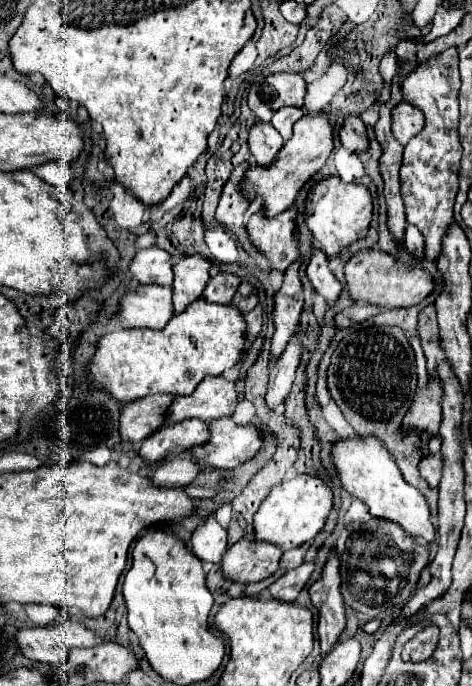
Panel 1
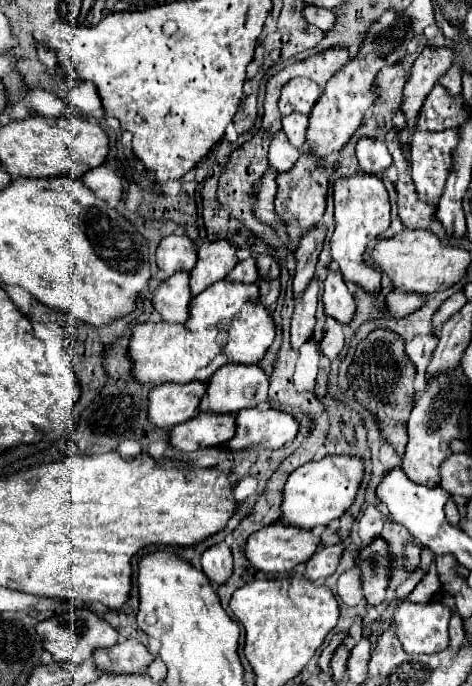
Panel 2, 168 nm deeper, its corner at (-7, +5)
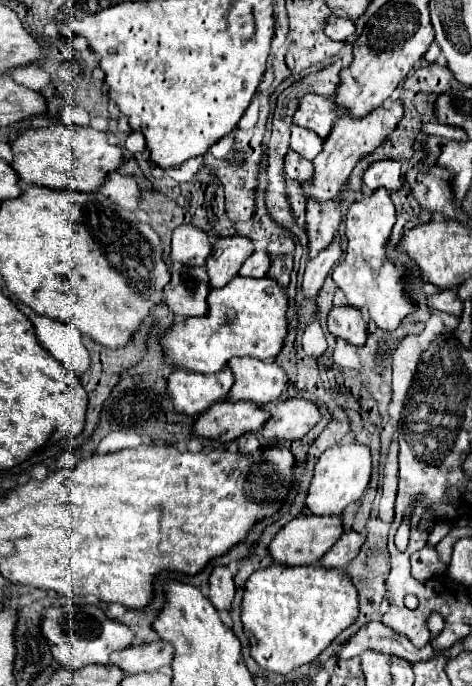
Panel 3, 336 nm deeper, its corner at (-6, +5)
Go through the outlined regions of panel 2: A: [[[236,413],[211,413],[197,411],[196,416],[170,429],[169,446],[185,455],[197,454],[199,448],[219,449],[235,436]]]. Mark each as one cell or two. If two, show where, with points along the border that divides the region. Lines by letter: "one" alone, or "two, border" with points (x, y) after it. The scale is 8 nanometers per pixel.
A: one

